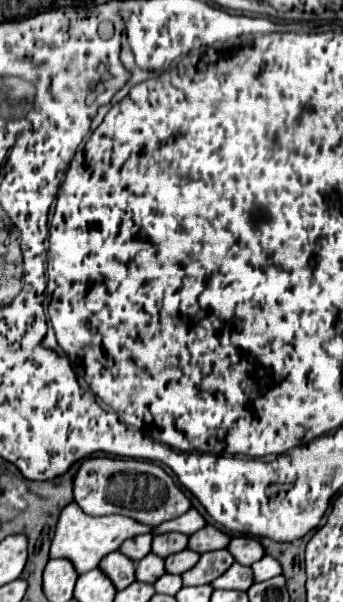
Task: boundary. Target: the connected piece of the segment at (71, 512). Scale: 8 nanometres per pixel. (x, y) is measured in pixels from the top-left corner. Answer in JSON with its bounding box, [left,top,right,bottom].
[50,503,152,575]

